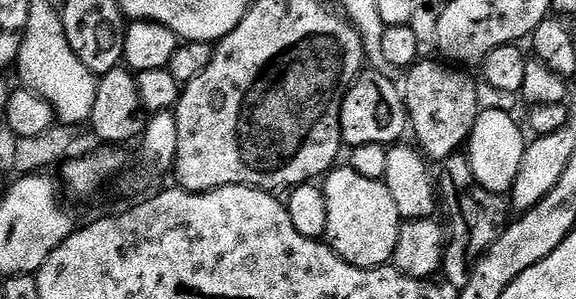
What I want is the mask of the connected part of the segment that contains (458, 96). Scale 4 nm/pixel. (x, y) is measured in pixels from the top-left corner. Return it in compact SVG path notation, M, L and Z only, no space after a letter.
M420 60L413 64L405 73L402 95L420 150L431 161L443 162L455 155L470 137L480 107L475 77L468 76L463 69L438 62Z

